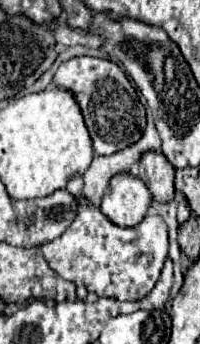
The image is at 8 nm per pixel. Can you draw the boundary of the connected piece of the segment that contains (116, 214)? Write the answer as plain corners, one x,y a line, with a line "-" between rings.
117,175
109,183
109,191
101,203
101,213
119,227
135,227
147,215
151,193
137,177

